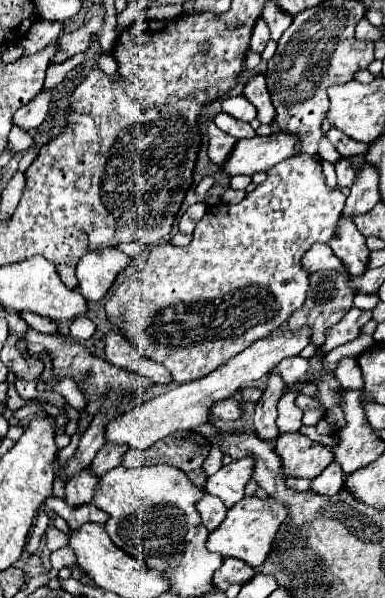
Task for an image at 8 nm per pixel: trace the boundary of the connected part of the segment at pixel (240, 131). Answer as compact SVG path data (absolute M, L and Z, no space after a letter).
M221 112L221 114L215 116L215 124L217 124L223 132L227 132L227 134L231 134L231 136L235 136L235 138L253 138L253 136L255 136L255 130L251 128L249 122L237 120L237 118L233 118L233 116L225 114L225 112Z

